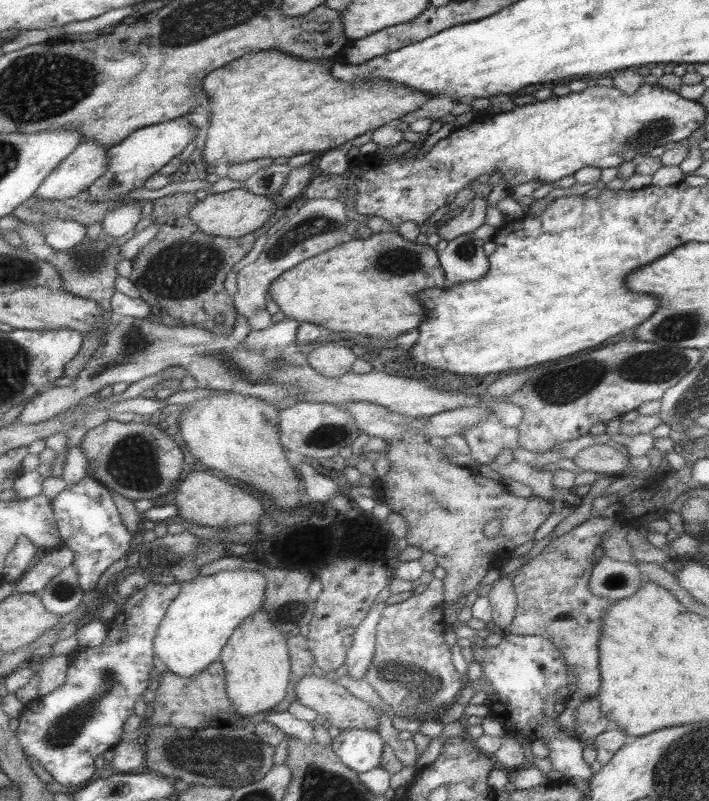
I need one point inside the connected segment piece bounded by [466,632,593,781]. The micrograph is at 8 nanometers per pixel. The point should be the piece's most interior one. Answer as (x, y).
(528, 678)

